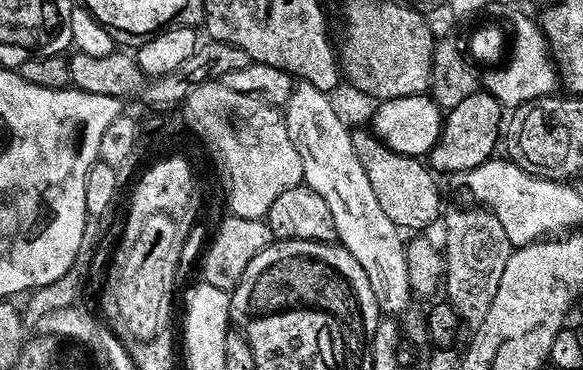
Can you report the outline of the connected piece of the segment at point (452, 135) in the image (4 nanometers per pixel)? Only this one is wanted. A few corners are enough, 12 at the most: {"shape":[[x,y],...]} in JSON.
{"shape":[[480,91],[448,112],[431,169],[464,175],[490,162],[505,109]]}

